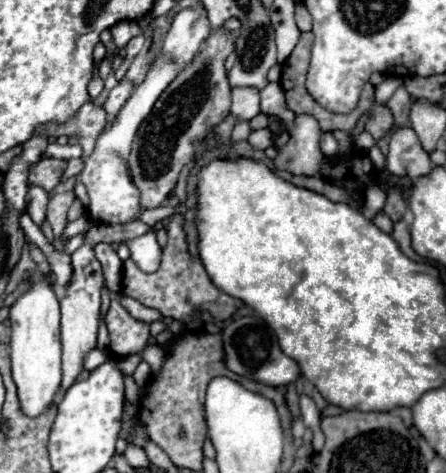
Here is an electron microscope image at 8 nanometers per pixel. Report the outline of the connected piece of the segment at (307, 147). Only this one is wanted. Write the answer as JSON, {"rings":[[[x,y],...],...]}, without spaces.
{"rings":[[[297,114],[287,126],[289,140],[273,160],[275,170],[287,170],[301,176],[321,176],[319,138],[323,130],[309,114]]]}

